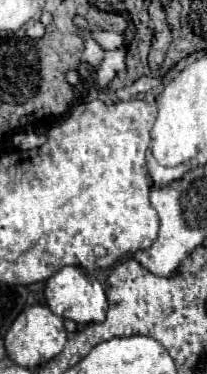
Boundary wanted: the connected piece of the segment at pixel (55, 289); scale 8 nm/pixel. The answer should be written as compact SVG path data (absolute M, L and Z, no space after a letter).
M61 267L45 283L45 301L55 315L71 319L75 323L103 323L107 313L107 297L103 285L81 267Z

